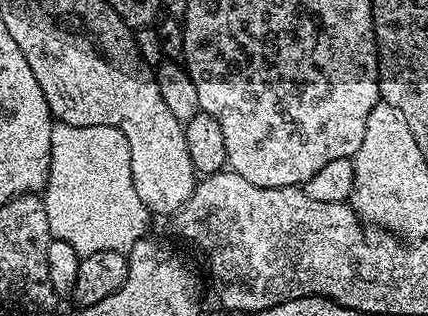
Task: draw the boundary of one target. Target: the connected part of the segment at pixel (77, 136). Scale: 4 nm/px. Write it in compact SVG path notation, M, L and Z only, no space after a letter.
M56 124L51 131L51 162L47 187L42 190L41 196L45 203L45 215L49 215L52 238L69 243L69 247L73 247L80 258L93 255L97 251L127 253L138 241L148 236L149 214L145 203L141 203L137 196L137 187L133 187L129 139L125 139L125 135L117 131L117 127Z

